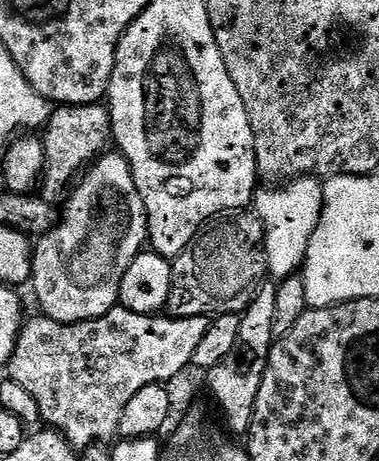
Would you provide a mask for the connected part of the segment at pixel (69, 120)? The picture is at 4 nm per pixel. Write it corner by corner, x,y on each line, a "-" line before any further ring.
104,104
62,105
49,114
49,124
44,126
45,171
39,182
39,195
47,203
60,206
68,201
75,182
83,170
92,165
111,145
109,110

